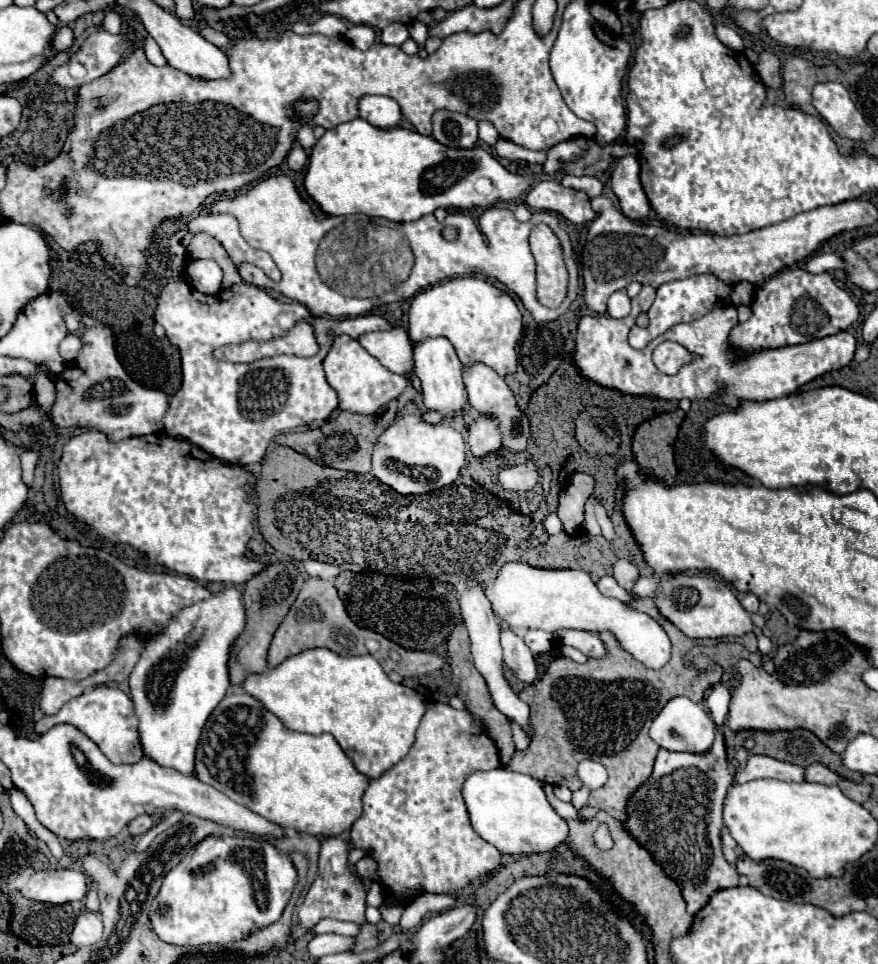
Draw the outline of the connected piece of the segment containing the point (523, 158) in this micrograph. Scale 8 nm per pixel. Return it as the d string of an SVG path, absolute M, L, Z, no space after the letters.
M503 138L497 140L495 152L499 154L499 158L505 158L509 162L525 162L529 166L537 166L537 164L541 164L547 158L547 150L533 152L533 150L517 146L517 144L509 142L509 140L503 140Z

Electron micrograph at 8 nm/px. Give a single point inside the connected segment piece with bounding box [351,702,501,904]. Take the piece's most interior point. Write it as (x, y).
(414, 823)

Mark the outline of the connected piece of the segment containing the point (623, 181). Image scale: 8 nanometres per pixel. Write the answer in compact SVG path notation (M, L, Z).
M635 156L619 158L611 176L611 190L615 192L621 212L633 222L645 222L651 206L639 182L639 162Z

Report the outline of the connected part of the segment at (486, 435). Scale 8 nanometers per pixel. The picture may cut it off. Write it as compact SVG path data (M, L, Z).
M481 414L469 426L469 448L473 456L485 456L501 448L501 428L493 414Z

